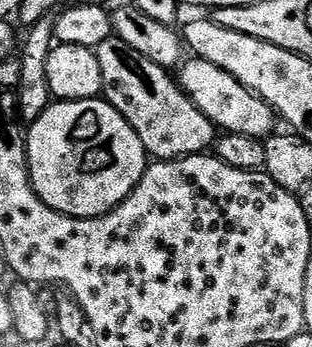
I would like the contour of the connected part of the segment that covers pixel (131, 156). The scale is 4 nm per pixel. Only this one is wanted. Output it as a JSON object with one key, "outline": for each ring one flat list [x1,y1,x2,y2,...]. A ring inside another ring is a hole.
{"outline":[[102,97,72,102,52,101,36,122,30,123,27,135,27,155,31,183,49,208,74,218,102,218,120,206,135,191,135,185,147,171,149,155,137,132]]}

